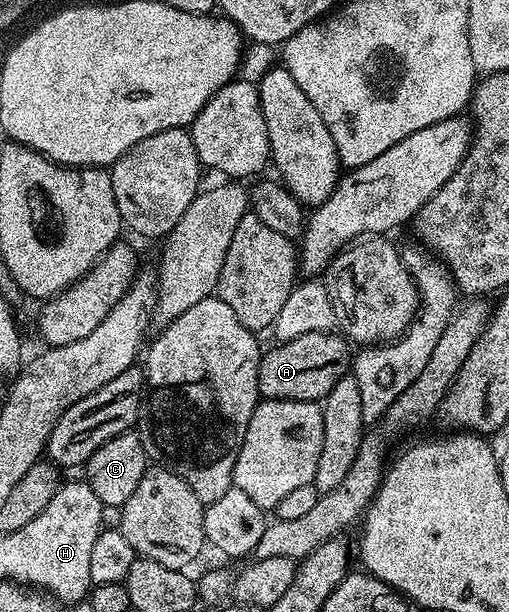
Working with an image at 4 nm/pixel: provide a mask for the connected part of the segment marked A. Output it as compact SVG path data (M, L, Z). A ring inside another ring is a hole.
M305 332L305 336L297 336L297 340L280 342L272 347L259 359L259 392L264 399L322 400L337 380L348 377L353 366L352 347L339 332Z

